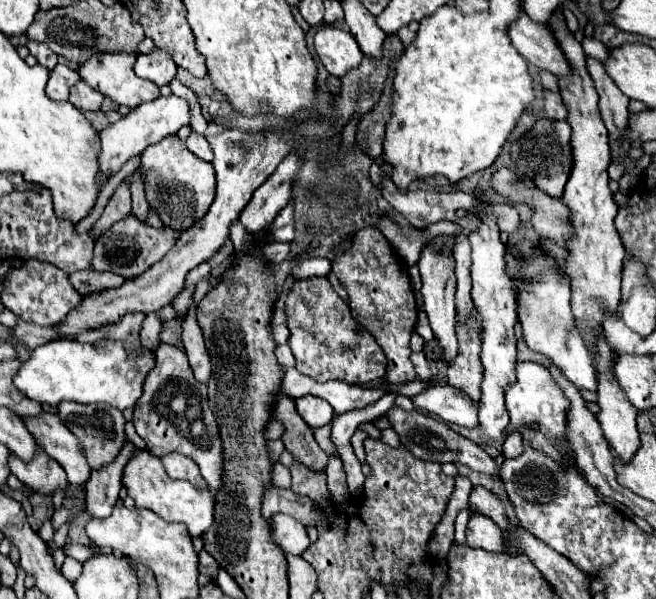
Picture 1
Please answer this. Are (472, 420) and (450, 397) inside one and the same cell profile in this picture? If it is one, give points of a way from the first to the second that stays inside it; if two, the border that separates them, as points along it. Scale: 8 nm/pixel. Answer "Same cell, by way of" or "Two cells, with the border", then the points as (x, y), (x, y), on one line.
Same cell, by way of (462, 408)

